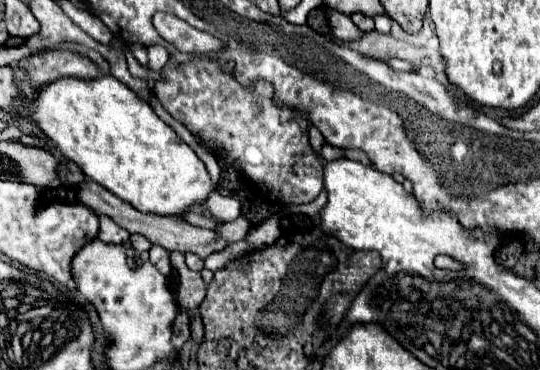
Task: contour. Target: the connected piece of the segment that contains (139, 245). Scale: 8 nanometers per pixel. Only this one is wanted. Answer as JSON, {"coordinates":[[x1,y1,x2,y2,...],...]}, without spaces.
{"coordinates":[[132,234,130,236,130,244,132,244,132,248,134,248,134,260,140,260,140,254,142,252,146,252,146,250,150,250,150,240,146,238,146,236,140,236,140,234]]}

